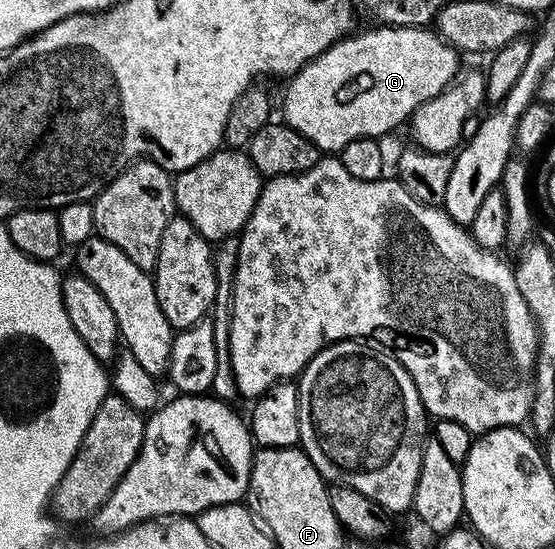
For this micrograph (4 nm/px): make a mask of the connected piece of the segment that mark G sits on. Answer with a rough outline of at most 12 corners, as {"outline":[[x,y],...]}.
{"outline":[[433,29],[341,38],[287,81],[320,152],[403,125],[459,77]]}

